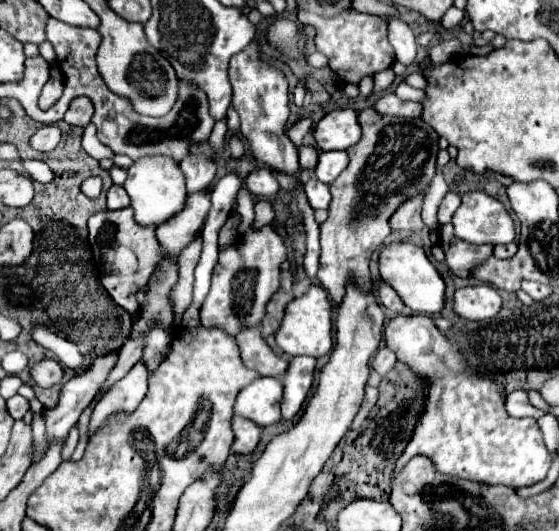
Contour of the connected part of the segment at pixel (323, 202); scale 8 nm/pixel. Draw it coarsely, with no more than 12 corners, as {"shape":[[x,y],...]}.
{"shape":[[312,178],[304,184],[312,208],[328,208],[330,190]]}

